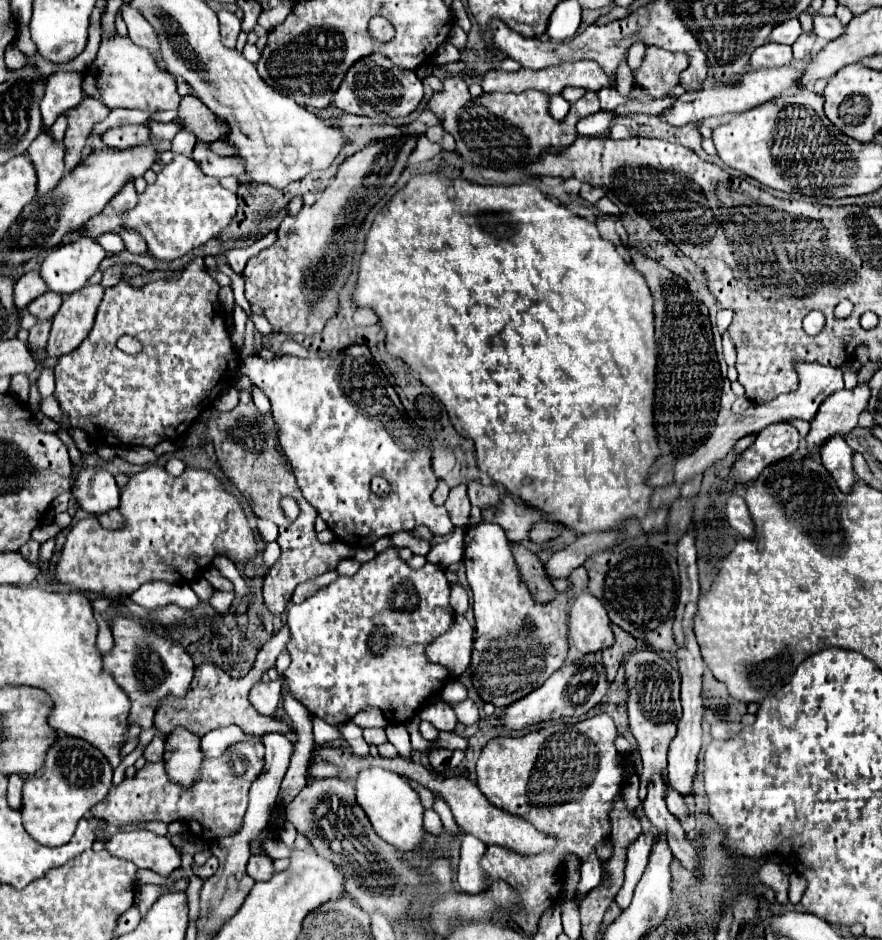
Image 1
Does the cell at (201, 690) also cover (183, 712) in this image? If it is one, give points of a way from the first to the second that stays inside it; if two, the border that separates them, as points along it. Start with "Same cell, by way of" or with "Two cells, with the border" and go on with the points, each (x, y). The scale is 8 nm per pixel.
Same cell, by way of (183, 713)

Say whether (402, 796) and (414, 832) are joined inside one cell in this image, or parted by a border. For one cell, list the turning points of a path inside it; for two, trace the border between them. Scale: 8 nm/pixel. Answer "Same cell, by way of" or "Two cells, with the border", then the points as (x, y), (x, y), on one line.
Same cell, by way of (413, 828)

